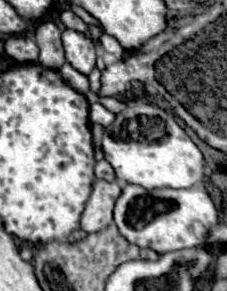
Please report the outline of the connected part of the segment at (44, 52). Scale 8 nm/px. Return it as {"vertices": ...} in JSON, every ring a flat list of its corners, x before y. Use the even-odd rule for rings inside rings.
{"vertices":[[41,22,35,30,35,42,39,46,37,64,49,70,59,70,65,64,61,30,53,22]]}

